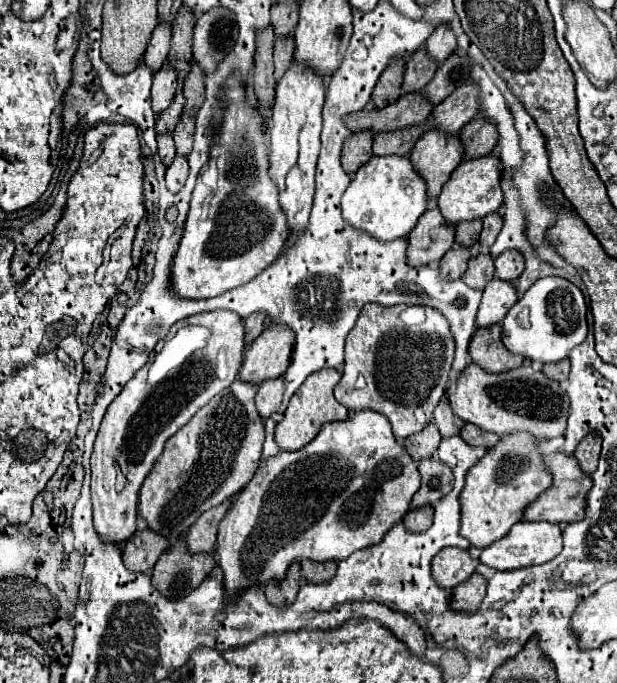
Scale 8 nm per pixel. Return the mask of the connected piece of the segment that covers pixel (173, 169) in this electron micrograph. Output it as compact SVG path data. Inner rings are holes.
M179 153L175 155L173 163L167 167L167 175L165 175L165 181L167 181L167 189L169 191L179 191L183 185L185 185L185 179L187 179L187 173L189 173L189 165L187 165L187 157L181 157Z

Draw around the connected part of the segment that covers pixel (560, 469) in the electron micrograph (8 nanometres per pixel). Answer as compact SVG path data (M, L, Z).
M565 453L545 455L545 465L551 469L553 485L525 509L525 519L527 521L547 521L547 523L557 523L557 525L569 525L569 523L581 521L581 517L585 517L587 493L593 487L591 475L581 471L573 455L565 455Z

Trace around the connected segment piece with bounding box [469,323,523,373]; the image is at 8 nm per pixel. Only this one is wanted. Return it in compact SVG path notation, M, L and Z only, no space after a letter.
M501 325L481 327L473 335L469 343L469 353L473 357L473 363L483 367L489 373L501 373L507 369L515 369L523 363L521 355L513 355L505 349L501 343Z

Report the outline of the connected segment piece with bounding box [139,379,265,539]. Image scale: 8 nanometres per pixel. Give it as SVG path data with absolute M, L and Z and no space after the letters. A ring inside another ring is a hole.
M237 379L165 443L157 465L149 471L139 493L139 513L149 529L175 539L205 509L237 495L251 481L259 467L265 439L263 419L255 407L255 393L255 385Z

